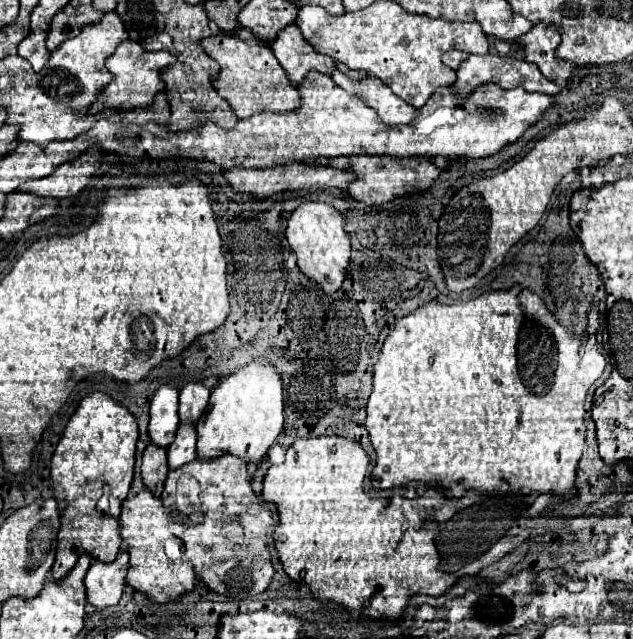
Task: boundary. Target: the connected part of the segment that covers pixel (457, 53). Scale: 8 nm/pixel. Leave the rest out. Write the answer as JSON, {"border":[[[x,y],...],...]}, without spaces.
{"border":[[[450,50],[450,52],[446,52],[446,54],[442,56],[442,62],[444,62],[446,66],[450,66],[452,70],[458,70],[458,66],[460,66],[466,58],[468,58],[466,52],[462,52],[462,50]]]}

